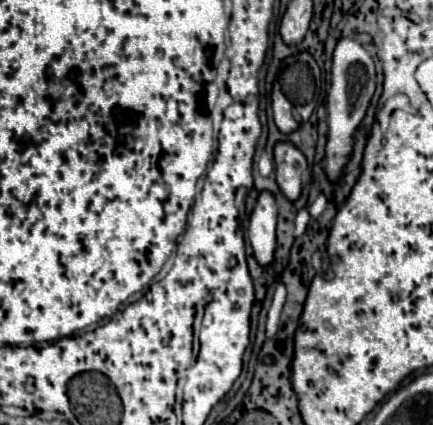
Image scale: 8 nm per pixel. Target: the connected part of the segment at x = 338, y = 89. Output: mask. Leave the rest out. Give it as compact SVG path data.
M339 39L333 65L331 65L331 89L327 95L327 113L329 113L329 141L325 151L325 169L331 181L337 181L343 165L349 161L353 151L353 131L365 117L367 105L375 93L375 65L371 55L355 39Z

